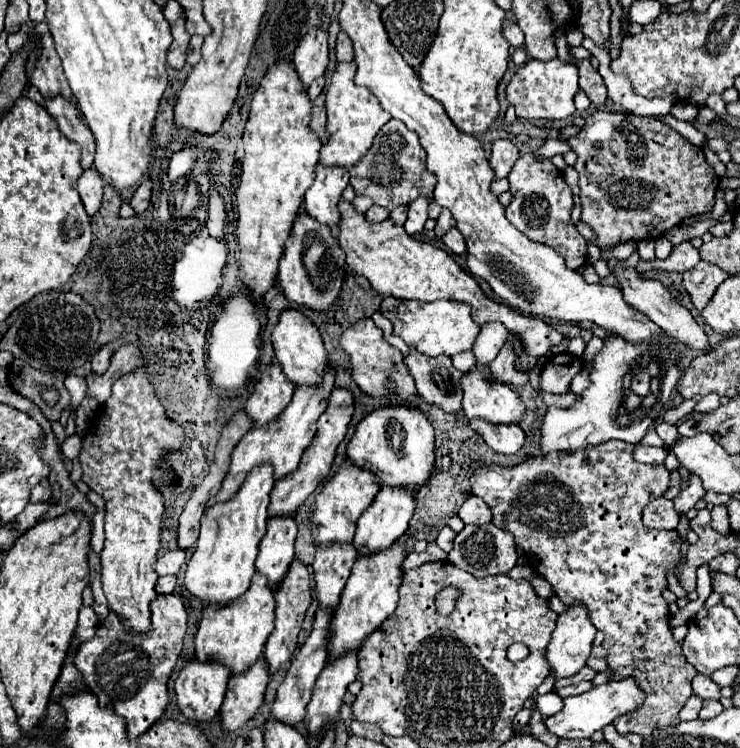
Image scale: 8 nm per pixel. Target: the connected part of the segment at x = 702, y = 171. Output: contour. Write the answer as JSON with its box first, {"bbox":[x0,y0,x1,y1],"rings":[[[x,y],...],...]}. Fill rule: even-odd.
{"bbox":[568,111,720,249],"rings":[[[596,111],[586,119],[580,133],[568,139],[568,145],[578,155],[574,169],[580,177],[578,187],[582,199],[582,221],[592,227],[592,231],[598,235],[598,243],[604,245],[604,249],[612,249],[618,243],[634,239],[656,239],[668,229],[680,225],[682,219],[706,213],[714,207],[714,193],[720,179],[706,163],[704,151],[694,145],[692,153],[690,141],[656,119],[630,113]]]}

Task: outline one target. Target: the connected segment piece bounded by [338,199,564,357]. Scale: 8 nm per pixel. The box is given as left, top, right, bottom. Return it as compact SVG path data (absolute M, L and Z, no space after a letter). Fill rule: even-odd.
M340 199L340 225L338 225L338 243L346 253L348 267L364 275L372 289L378 291L382 297L396 297L396 299L418 299L418 301L436 301L436 299L452 299L452 301L466 301L472 305L472 319L478 325L488 321L500 321L510 333L520 335L524 349L528 355L542 357L550 347L564 341L564 335L544 323L538 317L524 317L518 315L512 307L496 303L488 299L474 277L470 277L446 251L420 241L404 231L402 225L392 223L390 219L382 223L368 223L364 213L356 211L352 203Z

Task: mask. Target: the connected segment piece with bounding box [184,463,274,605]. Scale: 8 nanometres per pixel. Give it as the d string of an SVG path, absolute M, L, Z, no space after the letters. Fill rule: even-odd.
M264 463L248 473L236 495L224 503L216 503L204 513L200 521L200 537L196 541L196 551L188 561L186 589L198 597L204 605L220 603L226 605L236 597L244 595L250 587L250 579L256 573L254 561L258 555L260 539L266 533L268 523L268 503L270 491L274 487L274 469Z

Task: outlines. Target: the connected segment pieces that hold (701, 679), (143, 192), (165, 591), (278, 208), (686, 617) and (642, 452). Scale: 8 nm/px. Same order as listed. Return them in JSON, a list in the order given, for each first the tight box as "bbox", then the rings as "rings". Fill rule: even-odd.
[{"bbox":[692,675,720,699],"rings":[[[696,675],[692,681],[692,689],[702,699],[720,699],[720,687],[708,675]]]},{"bbox":[130,179,152,213],"rings":[[[146,179],[140,187],[136,187],[134,195],[130,197],[130,207],[134,207],[136,213],[146,211],[150,207],[150,195],[152,195],[152,181]]]},{"bbox":[156,575,176,595],"rings":[[[166,575],[166,577],[158,579],[156,593],[158,595],[170,595],[170,593],[174,593],[174,587],[176,587],[176,577],[174,575]]]},{"bbox":[236,27,328,295],"rings":[[[322,27],[310,29],[308,35],[302,37],[300,45],[294,53],[294,65],[286,61],[278,61],[268,73],[262,77],[250,105],[250,115],[244,129],[244,161],[242,161],[242,173],[240,183],[236,187],[236,201],[238,201],[238,221],[236,221],[236,259],[240,265],[240,277],[244,285],[254,295],[264,295],[278,275],[278,261],[284,253],[284,241],[288,239],[292,231],[292,223],[296,219],[296,213],[302,205],[306,189],[314,181],[314,167],[318,163],[320,153],[320,137],[310,129],[310,115],[312,115],[312,101],[308,97],[308,87],[314,79],[322,77],[328,65],[328,31]]]},{"bbox":[670,597,702,627],"rings":[[[698,597],[696,601],[690,601],[684,609],[680,609],[672,619],[670,619],[670,627],[678,627],[678,625],[686,625],[686,623],[690,623],[694,617],[696,617],[696,613],[700,611],[700,607],[702,607],[702,597]]]},{"bbox":[632,445,666,463],"rings":[[[636,445],[632,455],[634,455],[634,459],[636,459],[638,463],[664,463],[664,459],[666,459],[666,449],[664,449],[664,447]]]}]

